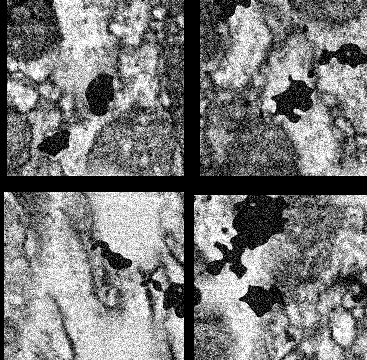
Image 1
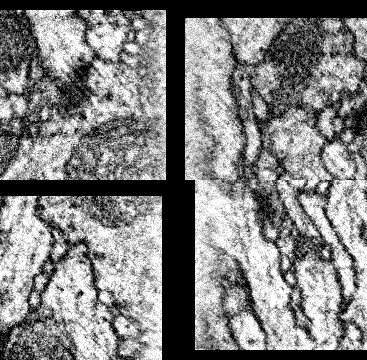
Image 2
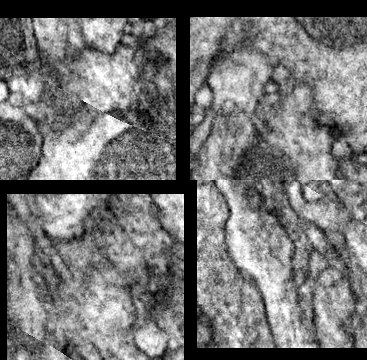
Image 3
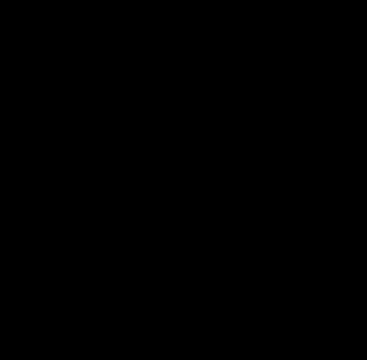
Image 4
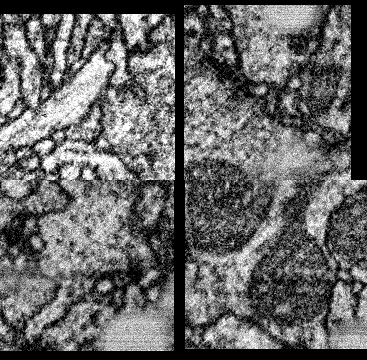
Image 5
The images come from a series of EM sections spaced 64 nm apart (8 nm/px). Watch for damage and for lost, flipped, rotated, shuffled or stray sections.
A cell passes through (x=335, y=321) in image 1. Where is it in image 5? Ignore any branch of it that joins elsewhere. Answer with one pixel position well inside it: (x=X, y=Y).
(x=14, y=183)

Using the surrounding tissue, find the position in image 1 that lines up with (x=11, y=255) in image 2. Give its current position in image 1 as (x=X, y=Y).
(x=229, y=58)

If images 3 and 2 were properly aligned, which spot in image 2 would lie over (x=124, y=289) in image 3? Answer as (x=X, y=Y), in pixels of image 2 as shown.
(x=314, y=112)

